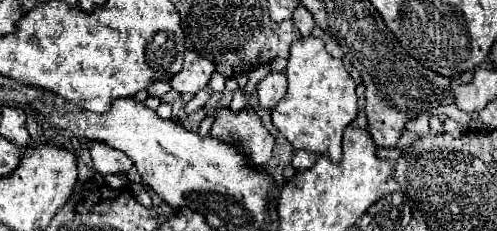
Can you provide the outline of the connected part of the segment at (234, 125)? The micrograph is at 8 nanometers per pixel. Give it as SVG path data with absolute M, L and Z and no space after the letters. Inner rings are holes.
M248 103L240 111L216 107L214 119L216 121L210 129L212 137L236 143L250 157L252 165L266 165L266 161L272 157L274 137L268 133L268 129L262 125L262 119Z

